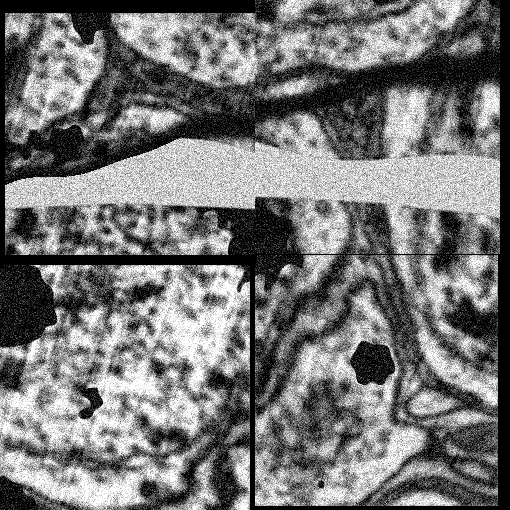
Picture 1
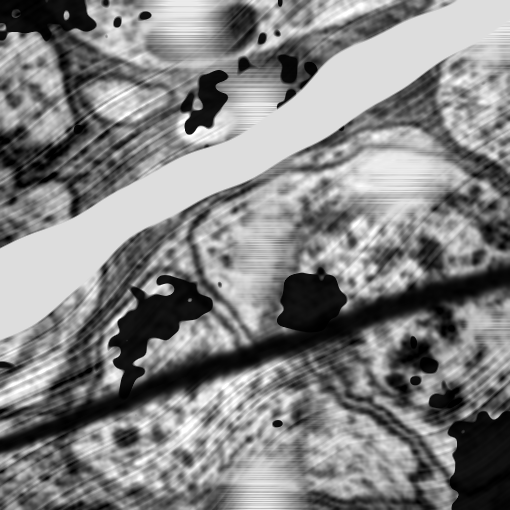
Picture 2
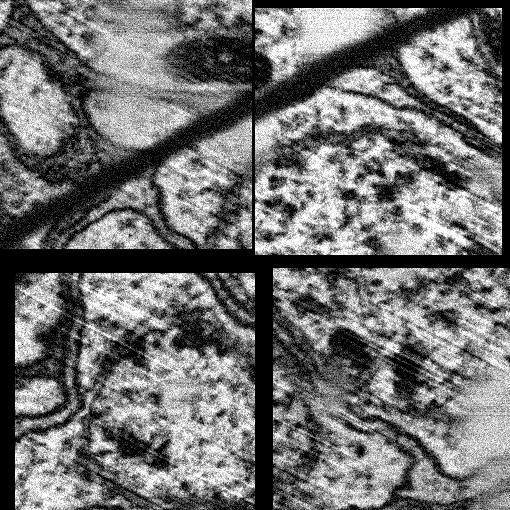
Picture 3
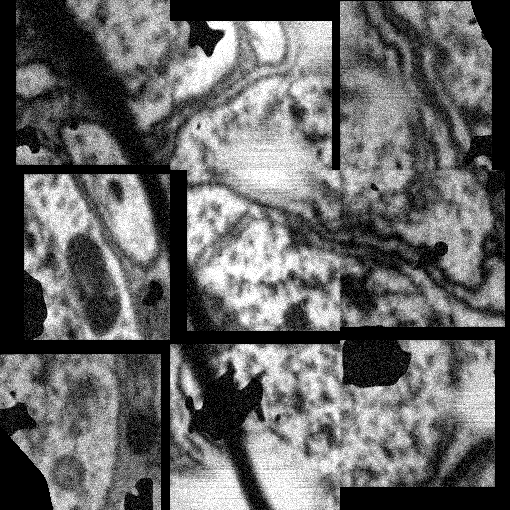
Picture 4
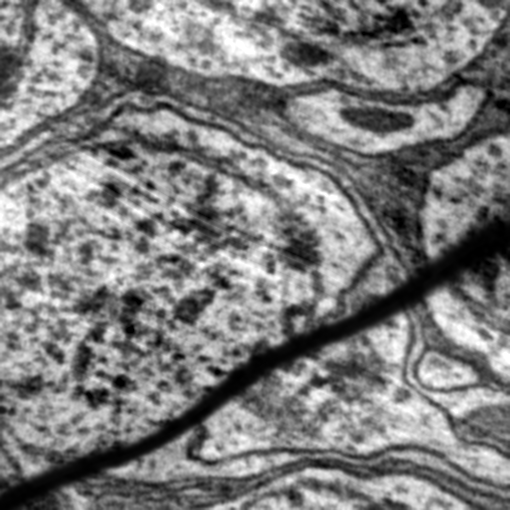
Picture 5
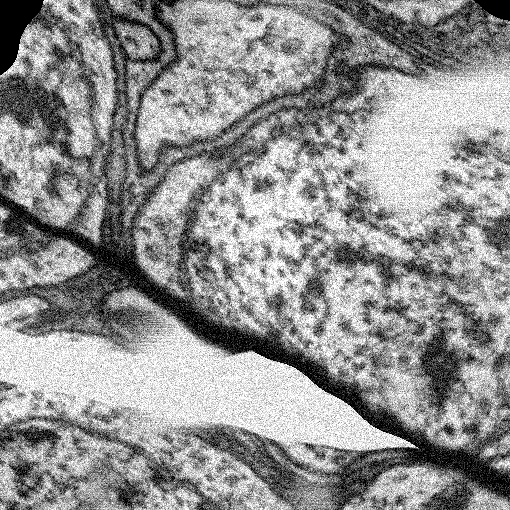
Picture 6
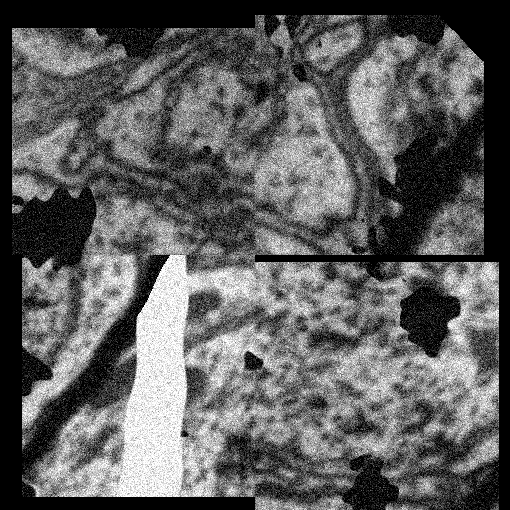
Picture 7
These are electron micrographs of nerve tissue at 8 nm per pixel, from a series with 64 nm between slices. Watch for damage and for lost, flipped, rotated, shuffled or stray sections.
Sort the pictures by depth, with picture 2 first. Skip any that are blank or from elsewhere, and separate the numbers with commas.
2, 3, 4, 7, 5, 1, 6

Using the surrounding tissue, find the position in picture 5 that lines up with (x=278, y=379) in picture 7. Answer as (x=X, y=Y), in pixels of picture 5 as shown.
(x=24, y=286)

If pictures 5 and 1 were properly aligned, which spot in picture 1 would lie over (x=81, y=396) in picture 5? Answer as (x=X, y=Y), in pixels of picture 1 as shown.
(x=55, y=380)

